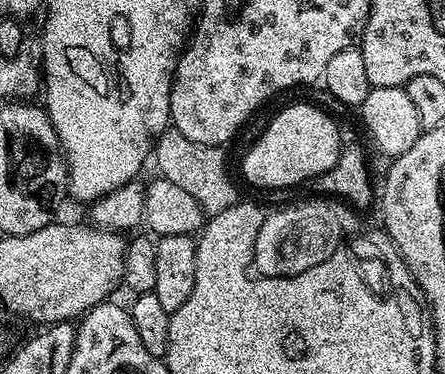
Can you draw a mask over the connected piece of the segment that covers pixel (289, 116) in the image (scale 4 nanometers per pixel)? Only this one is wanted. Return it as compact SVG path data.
M289 104L250 146L241 160L241 172L257 188L293 188L304 180L316 181L319 174L331 170L339 158L341 130L321 108L313 104Z

